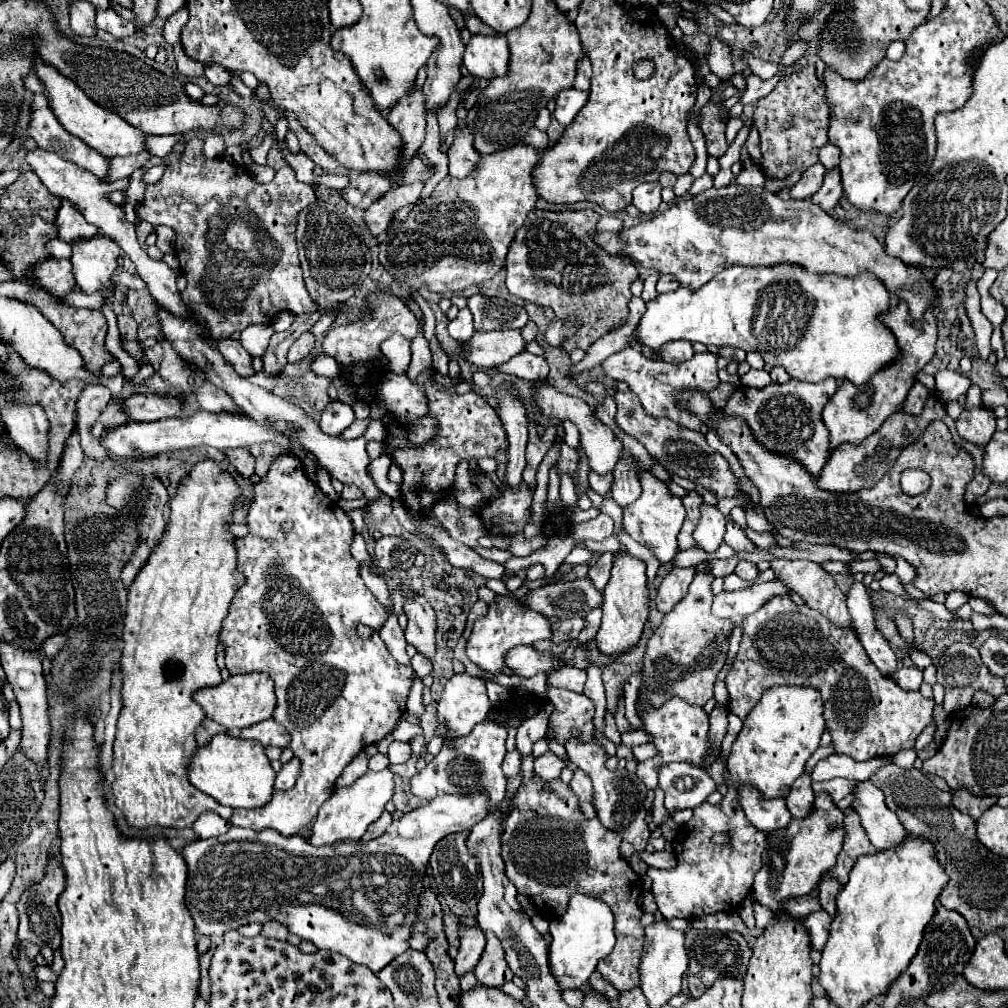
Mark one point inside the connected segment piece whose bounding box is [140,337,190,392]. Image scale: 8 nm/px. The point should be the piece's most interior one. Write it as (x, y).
(171, 370)

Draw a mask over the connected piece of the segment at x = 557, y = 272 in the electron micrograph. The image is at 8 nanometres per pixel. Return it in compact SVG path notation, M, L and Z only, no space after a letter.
M590 208L578 212L532 210L526 220L528 222L514 238L514 244L510 244L506 258L506 288L518 298L538 306L550 306L556 314L578 316L582 326L562 348L566 352L574 348L588 350L610 328L628 320L628 302L632 298L630 286L638 278L638 268L630 258L610 256L594 244L592 234L596 232L600 214Z

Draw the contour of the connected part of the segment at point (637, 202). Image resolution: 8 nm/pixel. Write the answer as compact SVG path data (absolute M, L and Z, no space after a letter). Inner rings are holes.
M644 182L642 186L636 186L632 204L644 214L654 214L658 210L658 206L662 204L660 190L662 190L662 186L658 182Z

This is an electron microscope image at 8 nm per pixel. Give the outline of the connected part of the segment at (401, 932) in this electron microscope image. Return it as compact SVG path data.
M442 794L438 798L434 798L432 802L426 802L410 812L406 812L402 818L394 820L390 824L390 828L370 840L370 842L338 842L338 844L330 844L330 846L312 846L304 836L282 836L280 832L276 830L270 830L270 828L264 828L260 832L256 830L244 830L244 828L230 828L226 834L218 836L218 838L208 838L208 840L194 840L190 842L188 846L182 848L182 858L188 862L188 882L186 882L186 906L196 922L196 930L204 936L210 936L210 938L220 938L226 930L234 930L238 926L244 926L244 924L250 924L250 922L256 922L256 924L264 924L266 920L278 920L282 926L288 928L288 932L300 936L302 940L308 940L312 942L316 948L326 948L326 950L334 950L334 952L340 952L344 956L348 956L352 962L356 964L364 964L368 966L372 972L380 972L388 962L392 962L396 956L400 956L402 952L406 952L410 948L408 940L412 936L412 926L414 922L418 920L418 902L420 902L420 894L424 892L424 876L426 876L426 866L428 866L428 860L430 860L430 854L436 846L438 840L442 840L444 836L448 834L454 834L454 832L466 832L470 830L470 826L474 826L476 822L480 822L484 816L486 816L486 796L484 794L476 794L476 796L454 796L454 794Z

